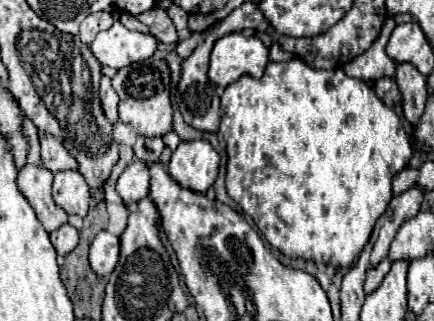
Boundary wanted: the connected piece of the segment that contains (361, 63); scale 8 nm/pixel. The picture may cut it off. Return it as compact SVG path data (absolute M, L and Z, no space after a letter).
M388 16L382 24L378 38L372 42L372 46L364 54L360 54L352 62L348 62L342 70L348 76L358 78L358 80L378 80L382 76L394 78L396 62L386 54L386 42L388 42L394 26L396 26L394 18Z

